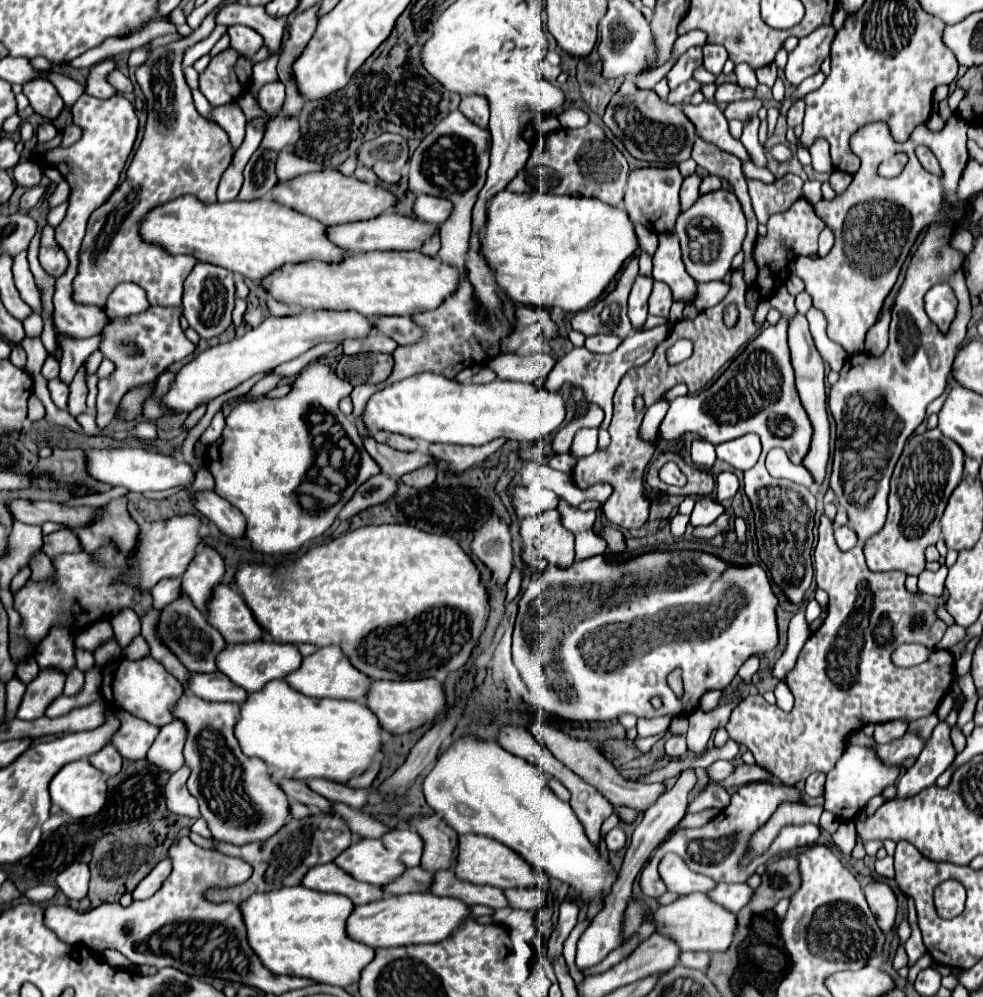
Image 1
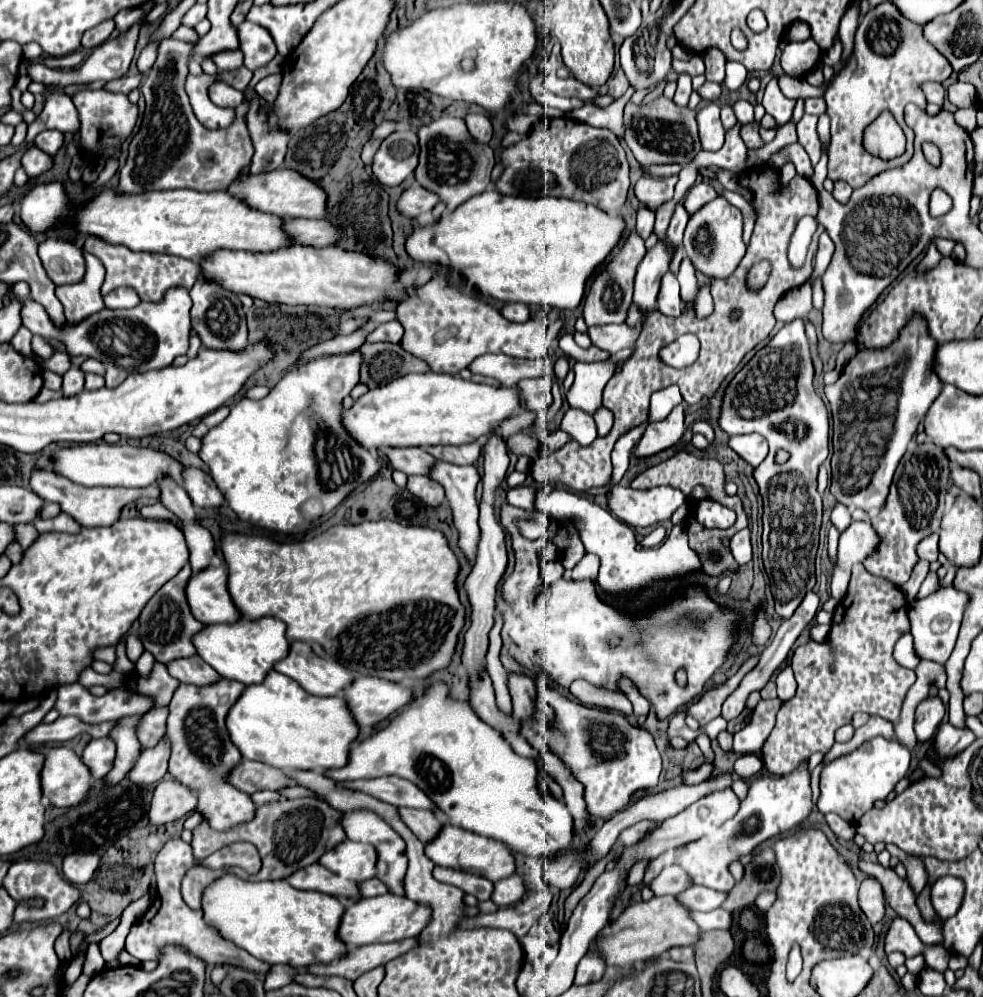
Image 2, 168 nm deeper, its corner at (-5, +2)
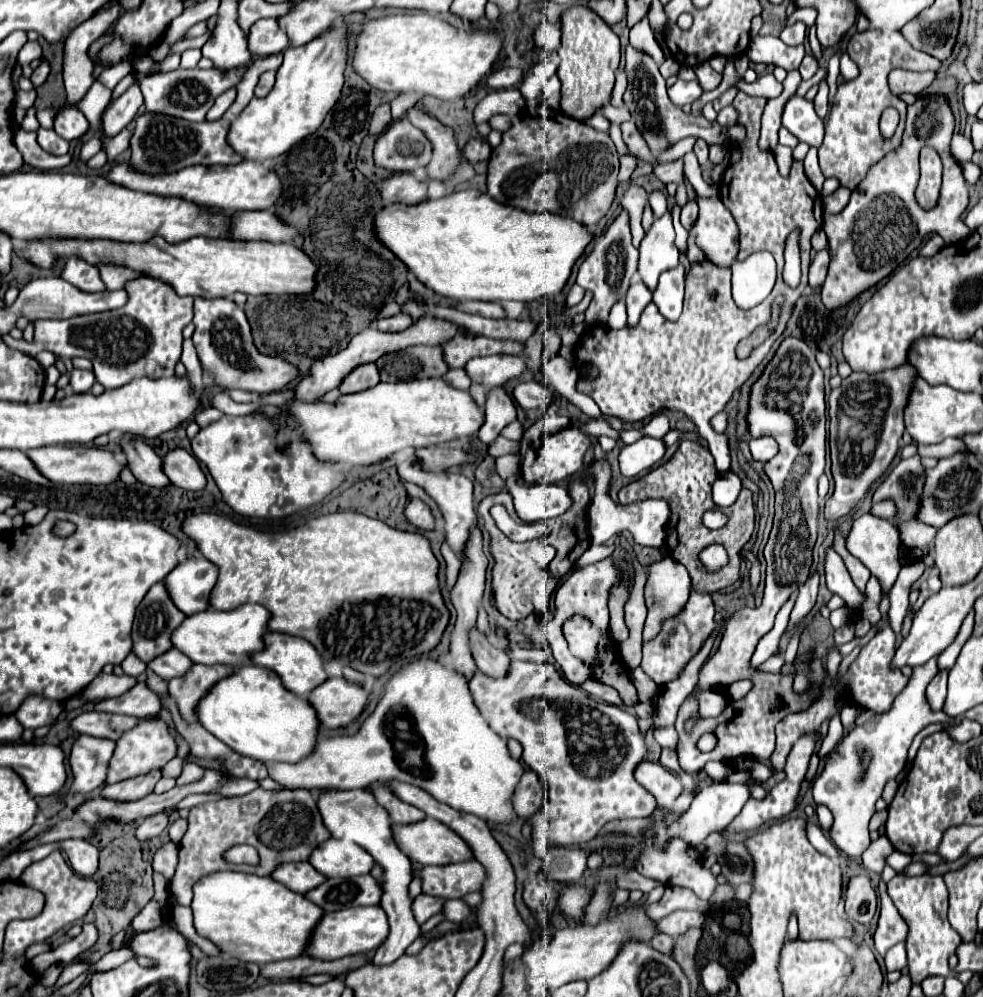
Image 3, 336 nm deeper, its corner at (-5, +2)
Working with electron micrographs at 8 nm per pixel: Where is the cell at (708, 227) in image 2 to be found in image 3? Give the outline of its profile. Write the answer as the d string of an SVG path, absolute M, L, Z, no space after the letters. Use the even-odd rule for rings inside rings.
M697 198L699 216L691 236L715 266L731 268L737 262L737 222L719 198Z

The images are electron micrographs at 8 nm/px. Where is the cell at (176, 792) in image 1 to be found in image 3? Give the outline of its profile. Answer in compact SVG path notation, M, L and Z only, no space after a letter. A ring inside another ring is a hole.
M163 810L161 814L153 814L149 818L143 818L141 824L139 824L139 828L135 830L135 836L139 840L149 840L149 838L159 836L167 828L169 816L171 816L171 812L169 810Z

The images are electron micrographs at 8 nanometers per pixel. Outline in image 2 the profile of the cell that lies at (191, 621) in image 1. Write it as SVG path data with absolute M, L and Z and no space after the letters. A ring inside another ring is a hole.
M185 564L177 576L173 576L169 582L165 582L157 594L145 604L143 612L139 614L139 640L145 646L147 652L155 656L157 662L167 664L177 658L187 658L195 656L197 652L193 650L193 634L203 628L201 622L197 622L185 602L185 582L191 576L191 566Z

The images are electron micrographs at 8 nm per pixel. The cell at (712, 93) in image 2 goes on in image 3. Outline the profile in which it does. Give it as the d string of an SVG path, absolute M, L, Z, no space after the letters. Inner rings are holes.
M677 80L675 86L669 88L667 92L669 92L669 98L671 98L673 104L685 106L685 104L693 104L695 100L699 100L705 90L701 90L701 84L697 80L693 80L693 82Z

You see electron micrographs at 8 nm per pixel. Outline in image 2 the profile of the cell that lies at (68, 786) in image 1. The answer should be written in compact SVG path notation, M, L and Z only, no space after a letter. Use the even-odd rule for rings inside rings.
M33 746L33 752L41 752L45 756L45 764L41 770L41 792L51 800L53 806L57 808L69 808L73 804L79 804L81 800L87 798L87 792L91 788L91 772L89 768L83 766L81 758L65 746Z

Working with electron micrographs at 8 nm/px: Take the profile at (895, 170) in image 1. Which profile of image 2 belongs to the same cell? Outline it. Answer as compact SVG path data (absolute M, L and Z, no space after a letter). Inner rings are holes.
M883 2L881 6L869 10L857 28L855 34L855 50L849 62L841 68L833 84L825 92L827 100L827 114L831 118L831 144L829 144L829 164L827 164L827 178L843 180L851 188L863 186L875 174L889 170L893 166L905 164L913 156L913 130L907 128L903 120L905 104L913 102L925 108L925 96L919 84L935 80L943 82L953 74L947 58L939 54L937 48L929 46L925 38L921 38L921 24L909 22L897 14L893 4ZM889 36L889 40L887 40ZM889 110L895 120L901 124L907 136L907 150L904 154L893 160L881 160L871 156L863 148L863 132L865 128L883 112Z

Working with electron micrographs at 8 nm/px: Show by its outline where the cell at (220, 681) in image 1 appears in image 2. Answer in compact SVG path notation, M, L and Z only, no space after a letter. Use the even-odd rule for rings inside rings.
M197 656L177 658L167 664L167 670L179 682L195 684L195 686L207 686L221 678L211 666L205 666L205 662L201 662L201 658L197 658Z

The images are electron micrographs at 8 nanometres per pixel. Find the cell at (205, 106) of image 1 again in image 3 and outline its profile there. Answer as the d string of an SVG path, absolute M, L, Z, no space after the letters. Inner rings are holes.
M185 50L181 54L181 66L183 68L195 68L199 60L201 60L201 52L199 50Z

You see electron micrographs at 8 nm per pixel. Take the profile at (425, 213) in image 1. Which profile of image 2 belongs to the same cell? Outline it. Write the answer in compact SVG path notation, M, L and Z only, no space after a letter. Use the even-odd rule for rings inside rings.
M417 182L409 186L397 200L397 210L403 212L409 218L417 218L423 212L433 210L433 206L439 202L439 196L433 194L431 190L425 190Z

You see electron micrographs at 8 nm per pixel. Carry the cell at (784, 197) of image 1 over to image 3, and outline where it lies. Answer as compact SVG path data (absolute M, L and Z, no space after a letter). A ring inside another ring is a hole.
M777 146L773 150L773 156L777 160L777 166L779 166L779 172L783 176L789 176L789 170L791 170L791 164L793 164L793 150L787 148L787 146Z

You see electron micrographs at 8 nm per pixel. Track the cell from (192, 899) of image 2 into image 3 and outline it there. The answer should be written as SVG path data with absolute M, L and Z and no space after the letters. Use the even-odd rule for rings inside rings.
M253 790L245 796L225 798L213 804L195 806L189 814L189 830L179 844L179 864L171 880L171 892L177 904L191 906L193 884L201 876L209 876L219 870L243 870L257 876L271 876L273 870L285 862L305 862L317 844L329 840L331 834L323 824L317 800L309 790ZM235 844L251 844L259 850L259 866L227 866L221 854Z

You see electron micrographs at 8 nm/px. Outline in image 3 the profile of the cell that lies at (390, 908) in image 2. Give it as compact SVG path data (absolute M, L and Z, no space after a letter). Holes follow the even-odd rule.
M357 906L357 908L349 908L341 912L329 912L317 924L305 954L323 958L323 960L333 960L333 958L351 956L351 954L365 954L381 946L387 934L389 934L389 922L381 906Z

